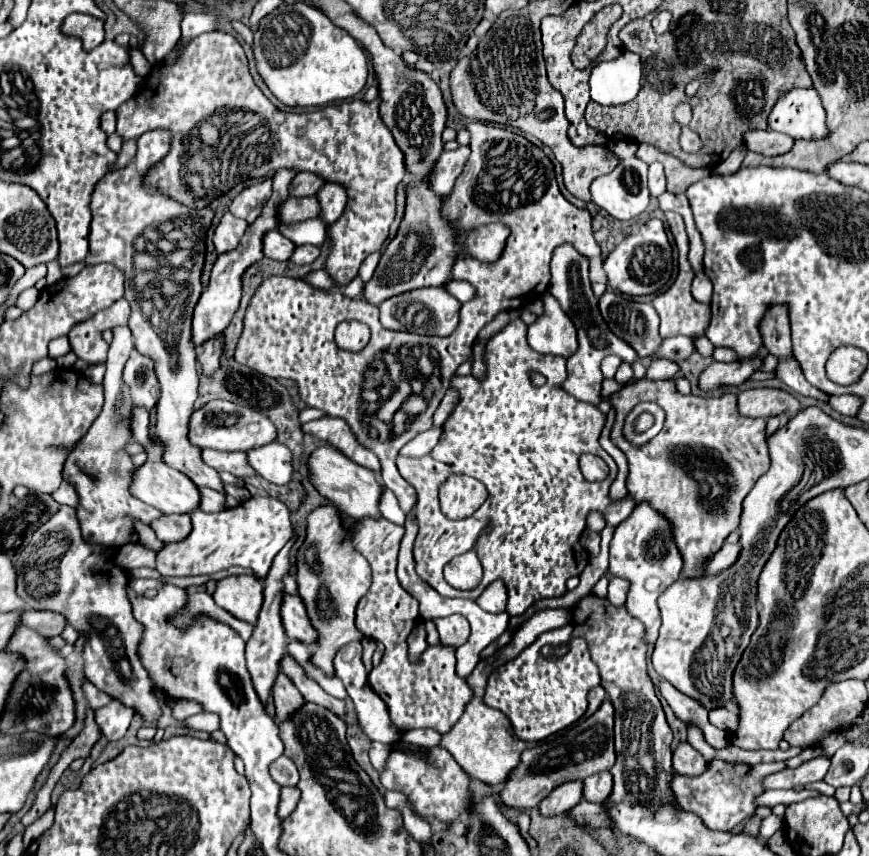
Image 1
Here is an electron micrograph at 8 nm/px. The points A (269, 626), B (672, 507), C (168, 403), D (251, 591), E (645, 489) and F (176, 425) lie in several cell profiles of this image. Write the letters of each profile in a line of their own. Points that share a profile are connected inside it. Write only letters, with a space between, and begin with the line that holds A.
A
B E
C F
D

